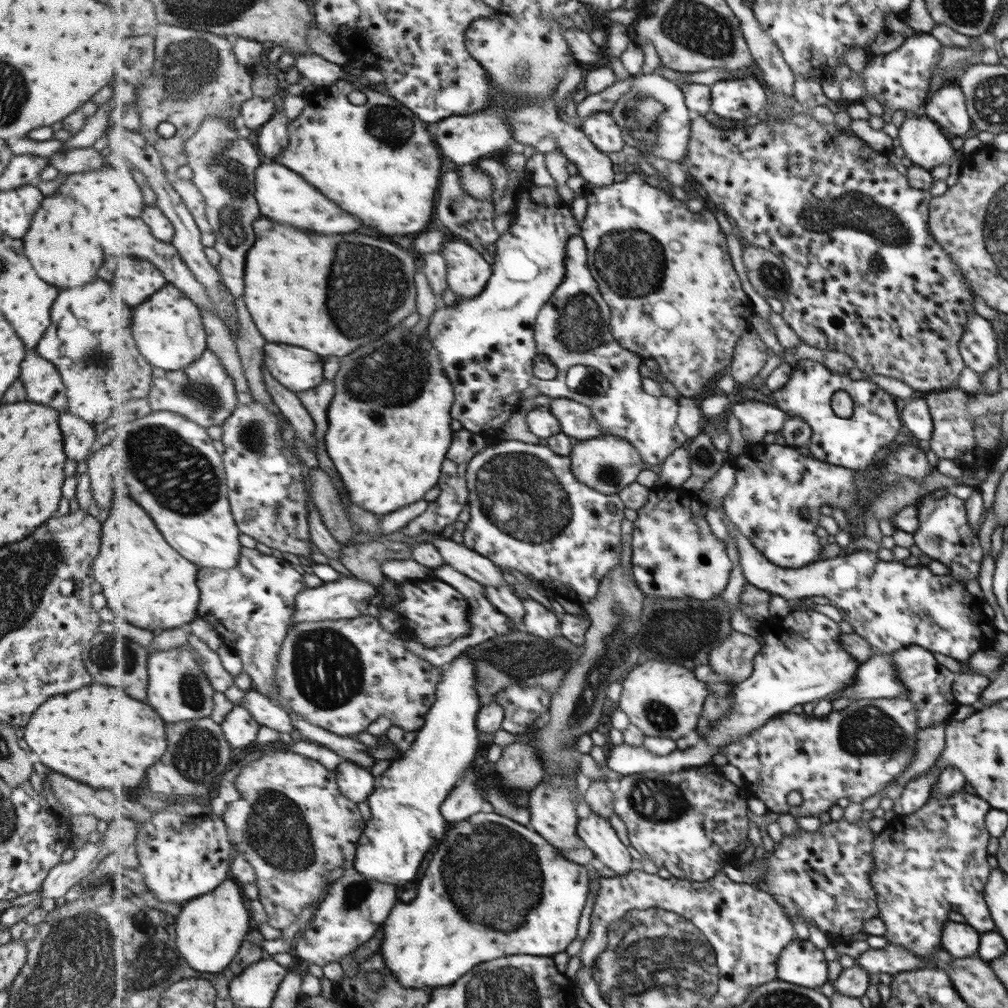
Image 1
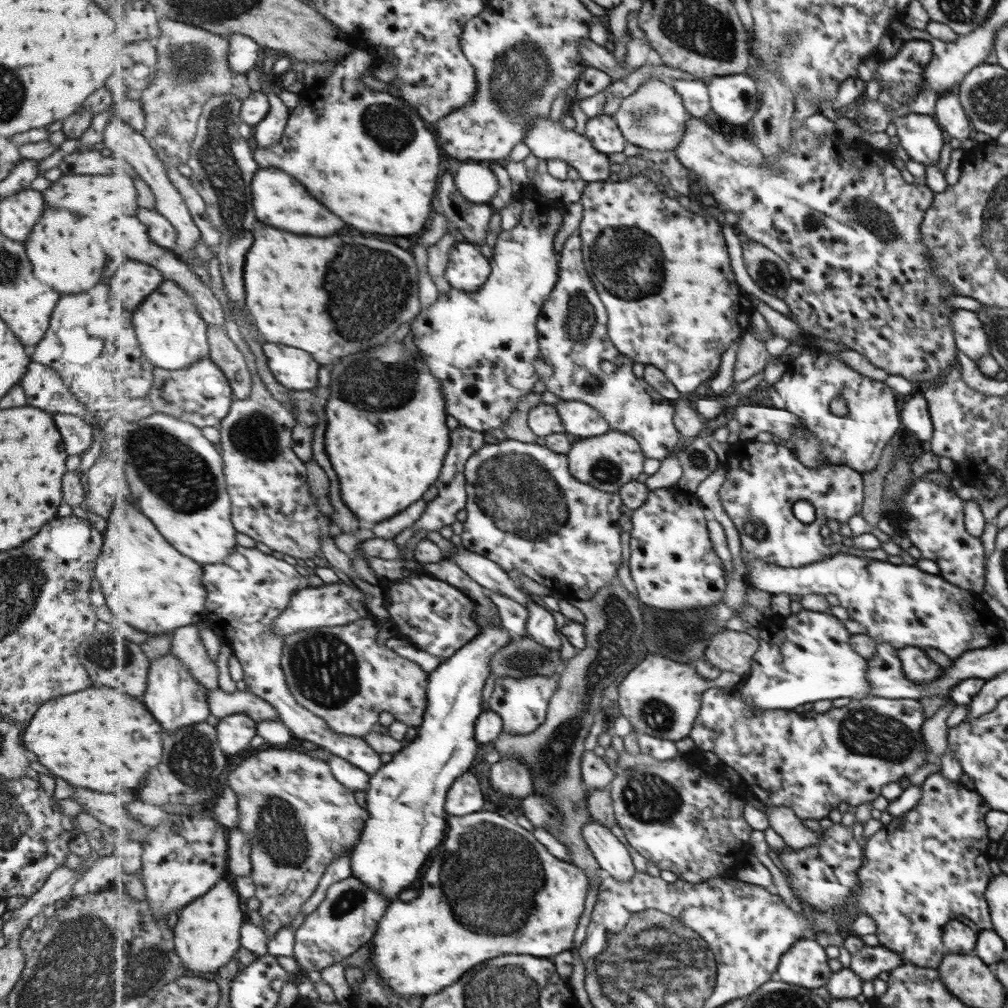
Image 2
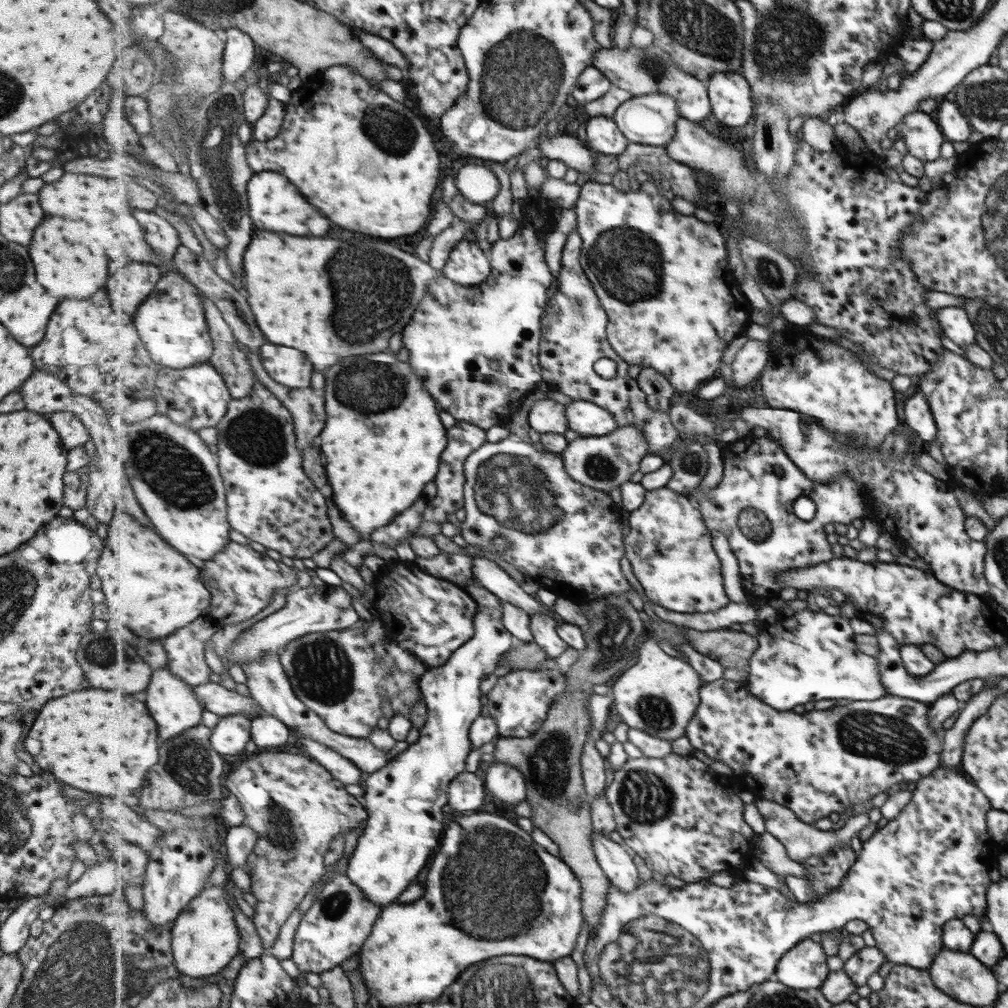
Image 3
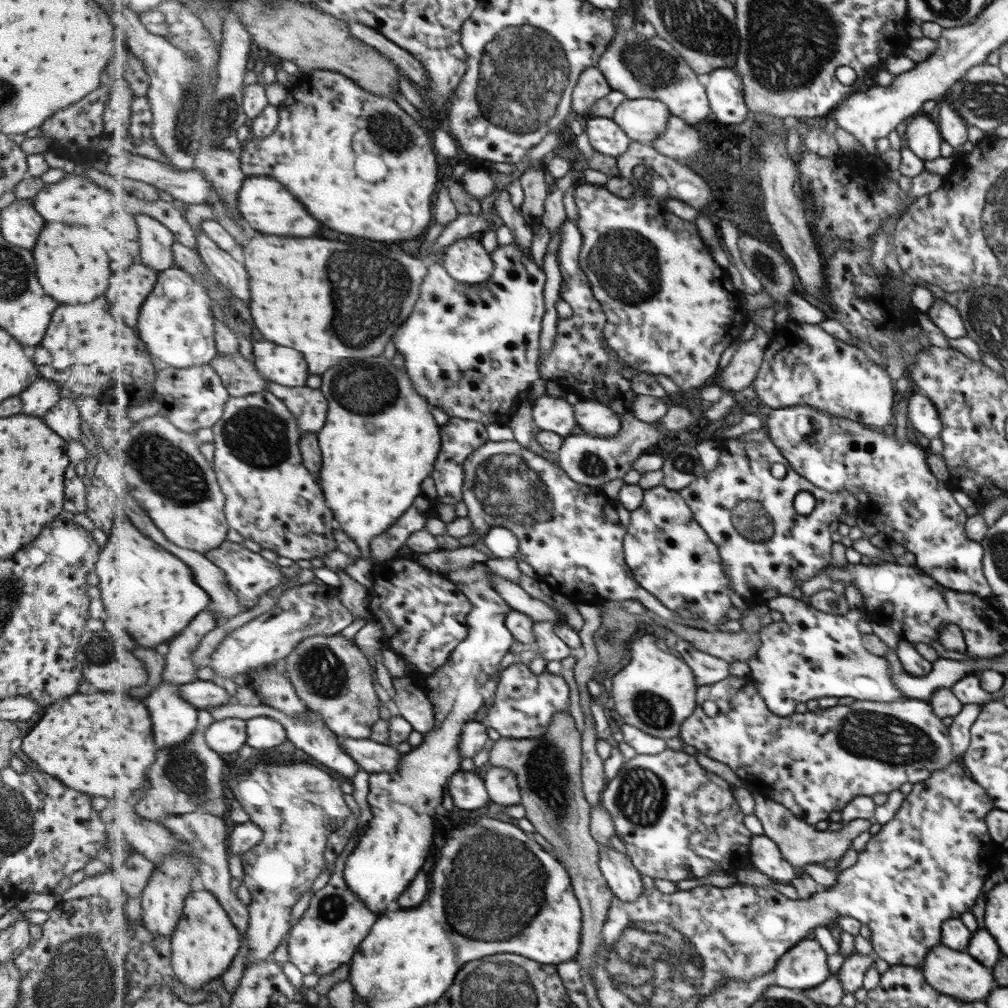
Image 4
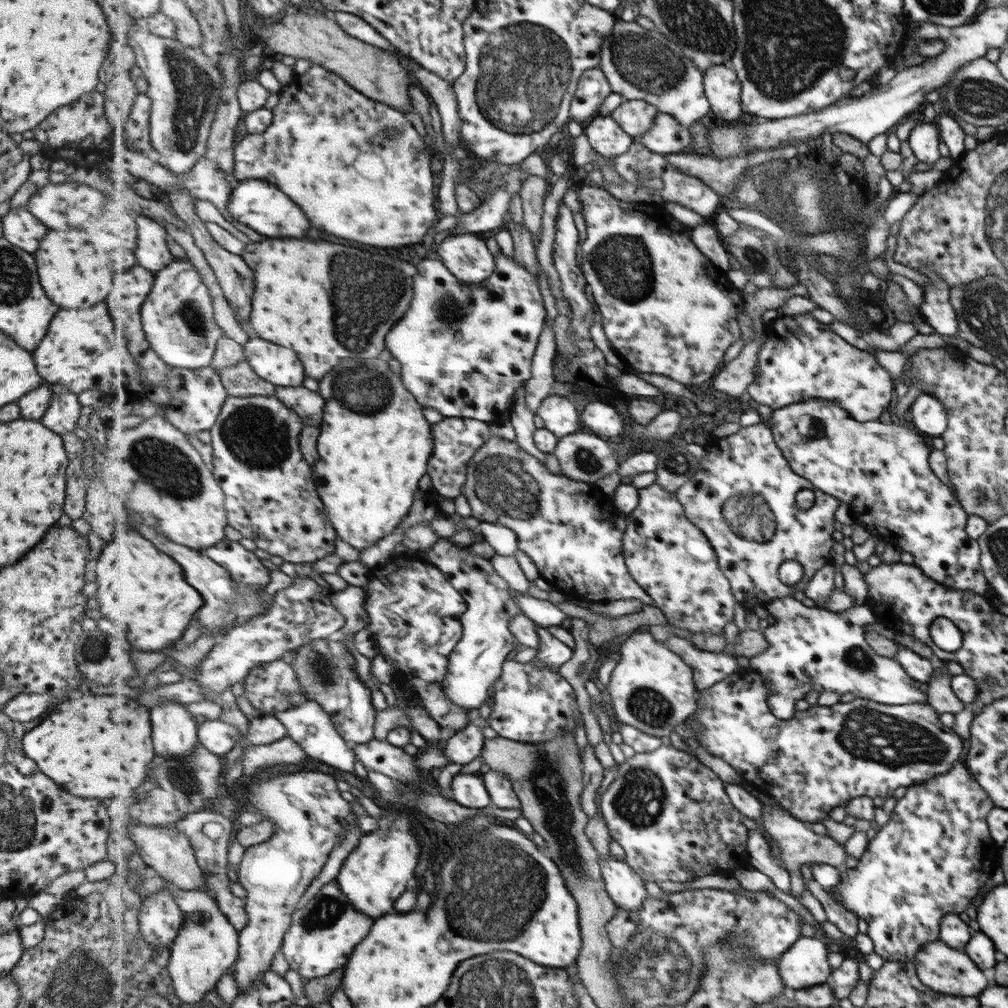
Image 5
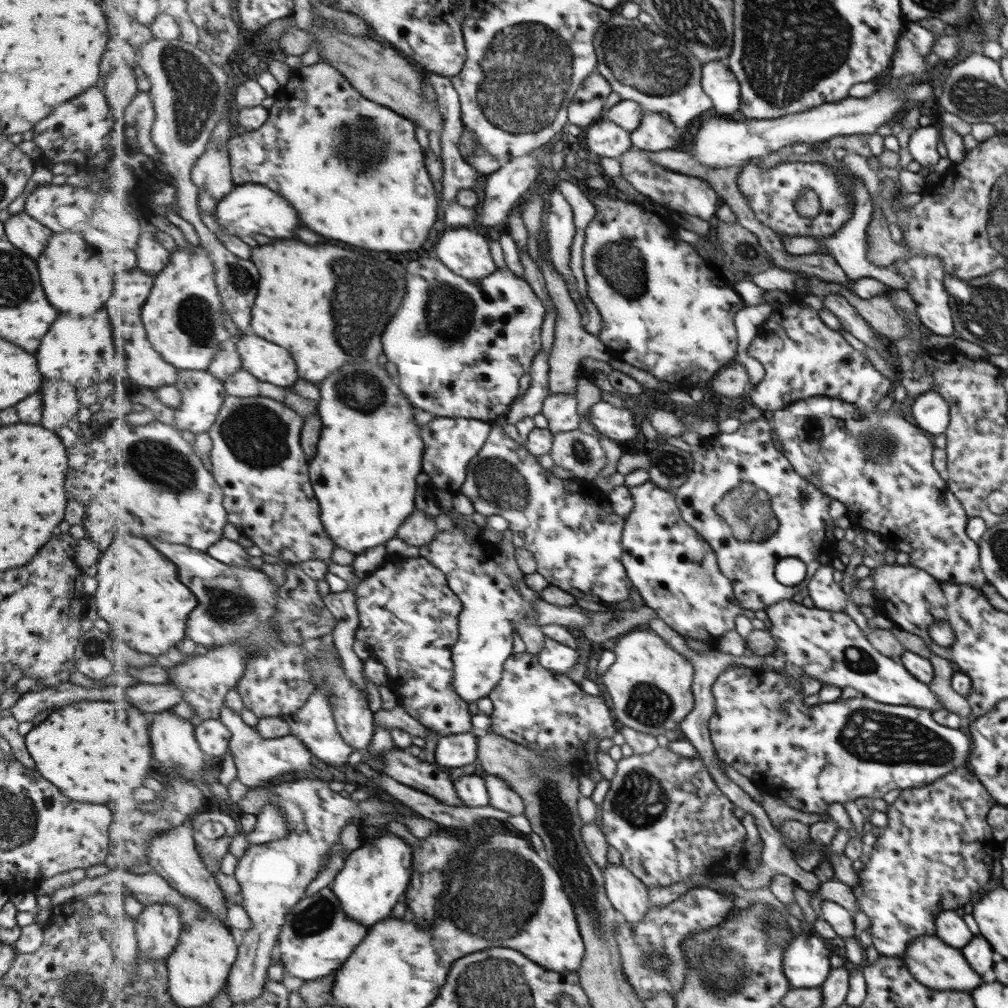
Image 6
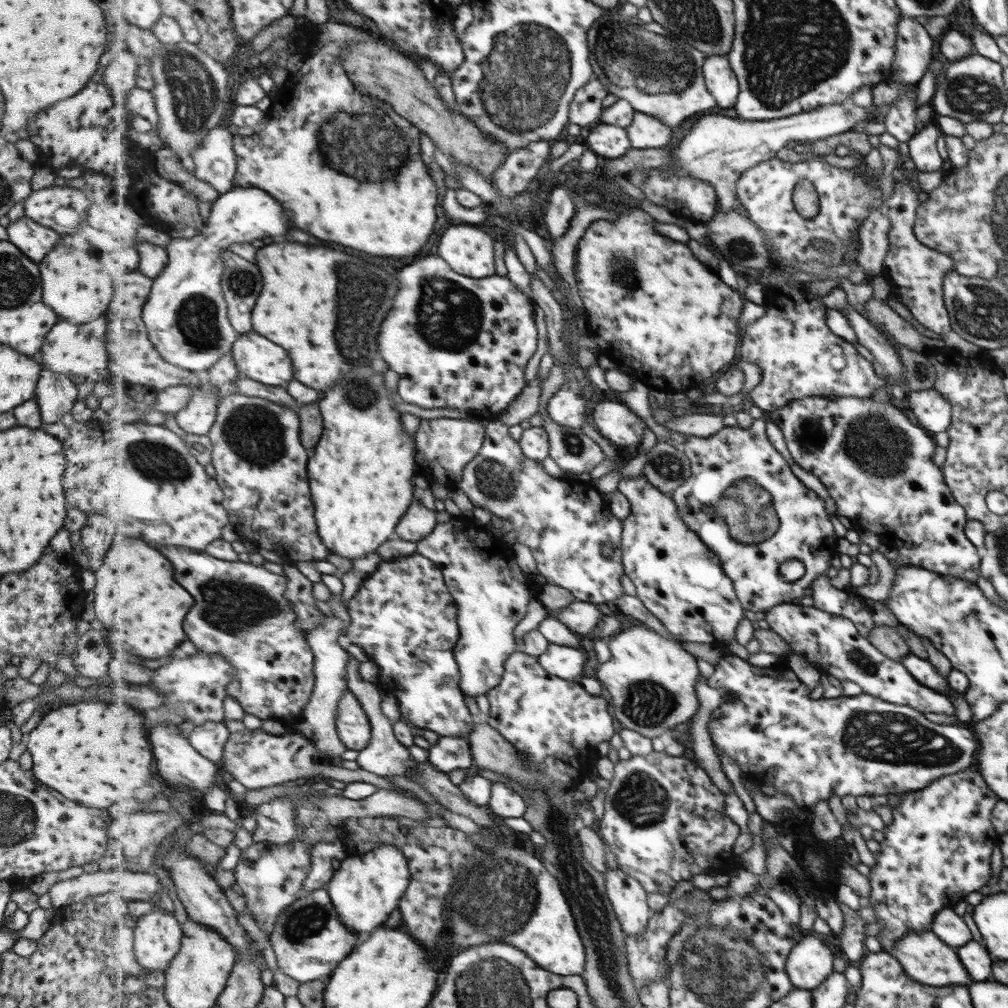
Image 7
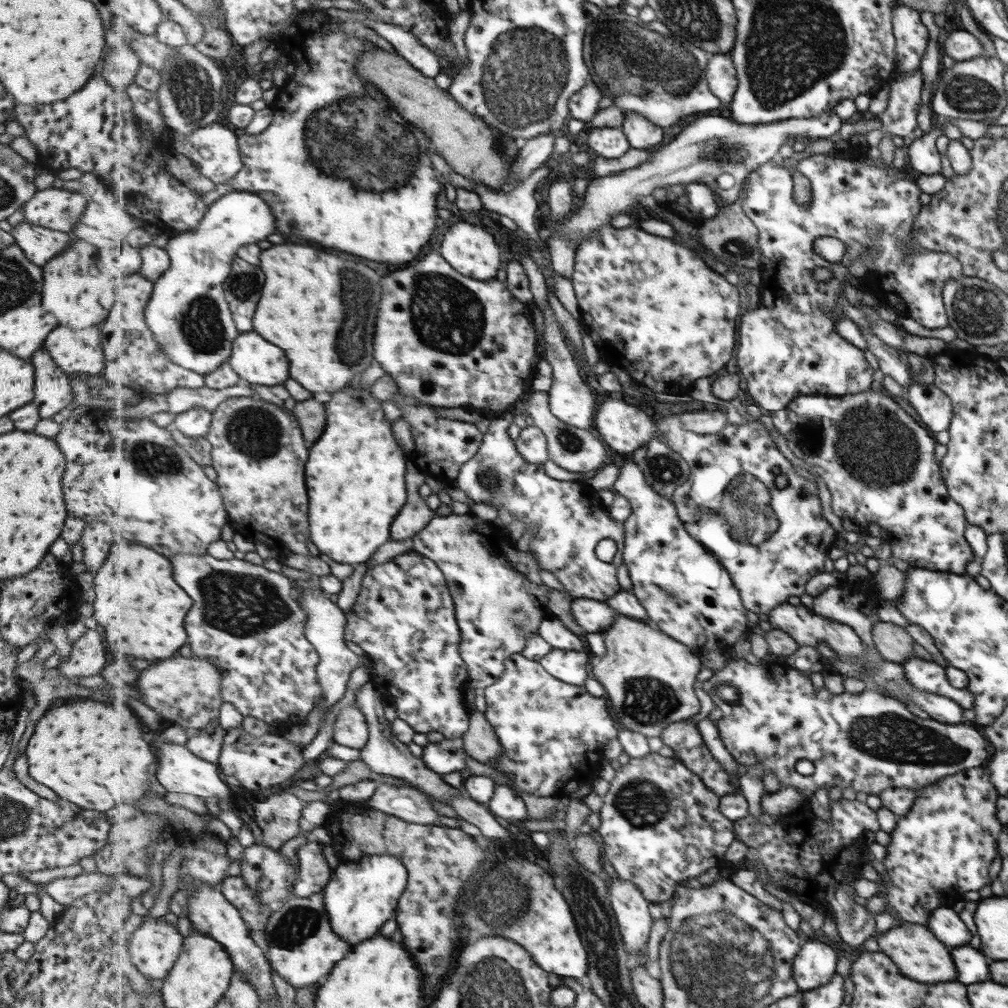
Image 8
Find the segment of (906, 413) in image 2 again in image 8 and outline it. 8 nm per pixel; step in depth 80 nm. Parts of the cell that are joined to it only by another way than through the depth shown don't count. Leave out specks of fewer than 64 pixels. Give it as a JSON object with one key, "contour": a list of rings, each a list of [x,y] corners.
{"contour":[[[932,383],[909,384],[907,402],[919,416],[923,427],[933,434],[947,430],[953,419],[953,404],[950,397]]]}

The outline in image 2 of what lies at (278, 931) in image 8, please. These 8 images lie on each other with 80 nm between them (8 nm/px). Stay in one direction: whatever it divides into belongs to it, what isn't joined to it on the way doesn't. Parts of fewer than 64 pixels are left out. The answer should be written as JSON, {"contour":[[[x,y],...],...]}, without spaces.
{"contour":[[[353,876],[333,883],[321,904],[296,929],[294,958],[299,966],[307,971],[321,972],[331,965],[344,964],[347,956],[355,954],[363,944],[375,938],[379,921],[386,915],[392,902]]]}

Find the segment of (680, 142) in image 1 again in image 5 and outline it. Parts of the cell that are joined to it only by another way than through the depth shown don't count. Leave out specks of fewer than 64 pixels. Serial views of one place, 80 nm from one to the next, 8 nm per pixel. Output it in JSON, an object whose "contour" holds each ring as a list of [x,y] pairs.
{"contour":[[[628,100],[613,112],[612,117],[626,129],[627,134],[637,138],[650,132],[660,113],[657,105],[646,100]]]}

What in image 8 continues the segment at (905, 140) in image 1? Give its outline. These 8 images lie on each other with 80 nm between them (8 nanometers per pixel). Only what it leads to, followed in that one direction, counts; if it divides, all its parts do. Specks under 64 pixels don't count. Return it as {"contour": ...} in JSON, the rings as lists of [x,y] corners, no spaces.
{"contour":[[[935,124],[928,132],[923,133],[907,147],[907,158],[911,168],[920,174],[932,175],[939,173],[941,162],[936,149],[936,138],[942,134],[940,127]]]}

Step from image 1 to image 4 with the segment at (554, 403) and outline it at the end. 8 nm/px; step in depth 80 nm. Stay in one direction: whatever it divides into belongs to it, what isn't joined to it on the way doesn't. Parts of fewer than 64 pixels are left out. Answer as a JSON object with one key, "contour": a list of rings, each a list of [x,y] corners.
{"contour":[[[580,399],[574,408],[581,432],[610,437],[622,430],[623,418],[606,404]]]}

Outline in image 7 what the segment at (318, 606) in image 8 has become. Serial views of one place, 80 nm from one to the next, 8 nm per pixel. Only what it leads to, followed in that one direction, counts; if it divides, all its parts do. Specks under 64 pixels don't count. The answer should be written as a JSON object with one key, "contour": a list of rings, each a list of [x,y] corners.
{"contour":[[[322,603],[326,609],[326,620],[318,624],[313,630],[307,632],[307,640],[314,650],[316,685],[314,694],[307,703],[303,711],[302,723],[294,726],[294,731],[303,734],[318,748],[319,754],[325,754],[329,757],[340,758],[346,750],[347,745],[341,740],[336,727],[336,718],[338,715],[338,706],[341,697],[347,690],[347,665],[350,661],[350,654],[341,646],[343,640],[343,623],[342,620],[334,615],[332,609],[328,609],[326,603]]]}

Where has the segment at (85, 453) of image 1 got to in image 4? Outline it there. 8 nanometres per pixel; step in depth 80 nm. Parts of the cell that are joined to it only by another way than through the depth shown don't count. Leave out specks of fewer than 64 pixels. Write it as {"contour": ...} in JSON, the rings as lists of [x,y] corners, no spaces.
{"contour":[[[61,397],[53,408],[49,408],[43,420],[66,443],[79,440],[79,434],[85,431],[79,417],[79,408],[69,398]]]}

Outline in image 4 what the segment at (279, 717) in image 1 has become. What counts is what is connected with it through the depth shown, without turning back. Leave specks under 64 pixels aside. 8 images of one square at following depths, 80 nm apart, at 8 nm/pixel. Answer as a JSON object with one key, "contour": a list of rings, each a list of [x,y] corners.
{"contour":[[[198,679],[195,682],[179,684],[180,693],[199,709],[222,706],[234,702],[234,698],[221,685]]]}

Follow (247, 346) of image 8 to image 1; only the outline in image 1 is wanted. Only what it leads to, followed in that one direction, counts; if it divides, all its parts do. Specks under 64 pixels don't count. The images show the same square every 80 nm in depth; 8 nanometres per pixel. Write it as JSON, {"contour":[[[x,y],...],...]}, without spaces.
{"contour":[[[268,343],[264,349],[264,364],[270,374],[296,393],[316,389],[325,380],[323,363],[317,352],[289,344]]]}

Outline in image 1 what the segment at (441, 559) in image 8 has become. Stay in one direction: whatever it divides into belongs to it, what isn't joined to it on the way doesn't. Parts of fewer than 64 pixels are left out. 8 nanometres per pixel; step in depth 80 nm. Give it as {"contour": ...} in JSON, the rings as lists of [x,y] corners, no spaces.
{"contour":[[[463,652],[451,661],[449,670],[443,669],[438,699],[424,727],[411,745],[404,746],[401,759],[379,776],[379,784],[368,801],[372,817],[366,822],[354,864],[367,879],[403,888],[419,876],[427,852],[445,838],[449,824],[441,812],[443,802],[457,787],[459,776],[463,778],[473,770],[479,750],[478,714],[483,704],[476,682],[474,658]]]}

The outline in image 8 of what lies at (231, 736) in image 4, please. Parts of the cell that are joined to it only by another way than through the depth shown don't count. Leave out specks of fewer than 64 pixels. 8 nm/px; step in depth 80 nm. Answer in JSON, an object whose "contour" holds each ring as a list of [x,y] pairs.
{"contour":[[[218,723],[213,728],[203,729],[198,734],[192,735],[186,744],[191,752],[195,753],[195,756],[218,764],[225,736],[227,736],[227,729],[222,728]]]}

